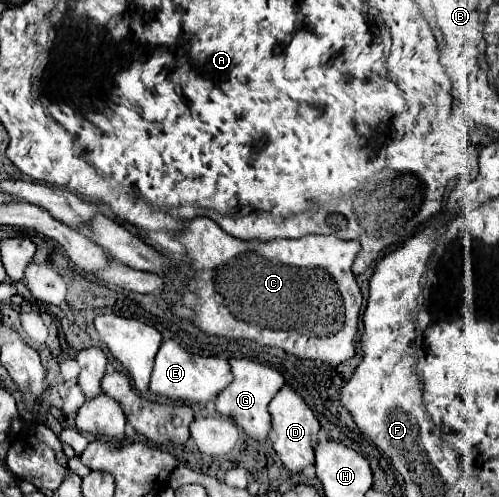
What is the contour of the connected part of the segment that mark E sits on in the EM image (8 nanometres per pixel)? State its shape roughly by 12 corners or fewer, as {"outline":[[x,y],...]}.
{"outline":[[164,339],[150,391],[206,405],[232,381],[228,361]]}

